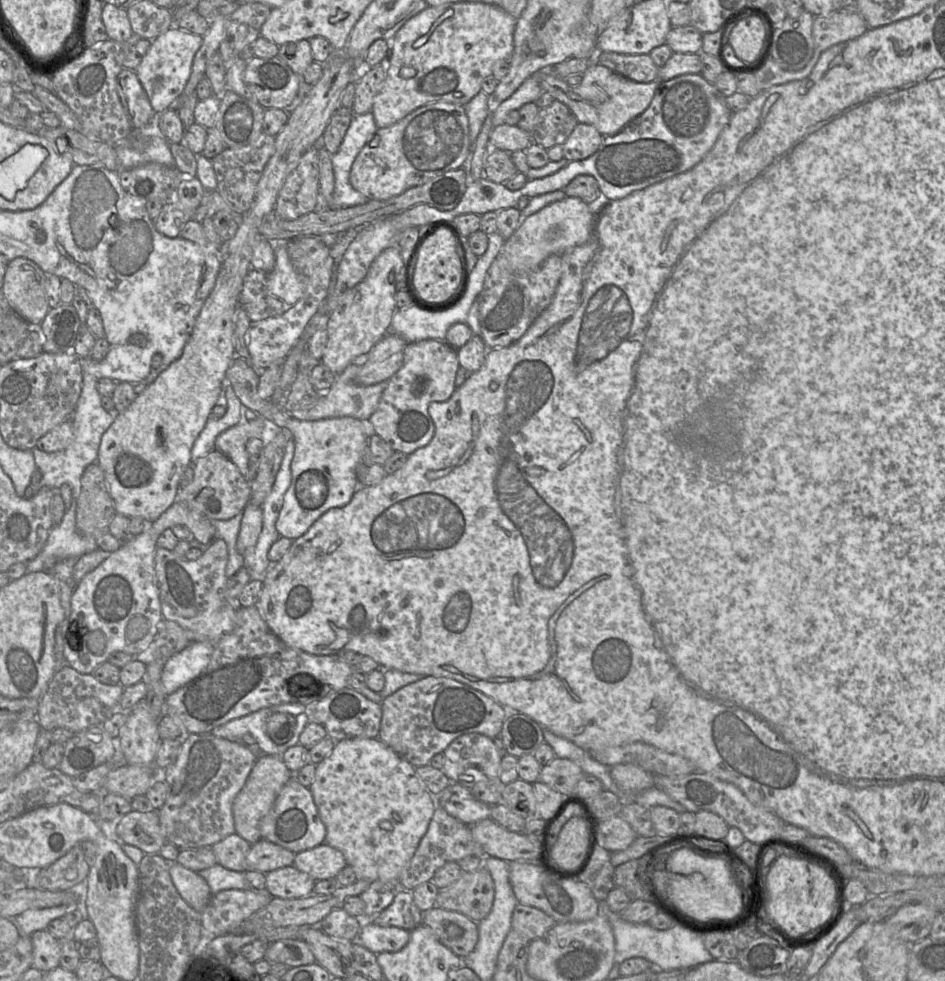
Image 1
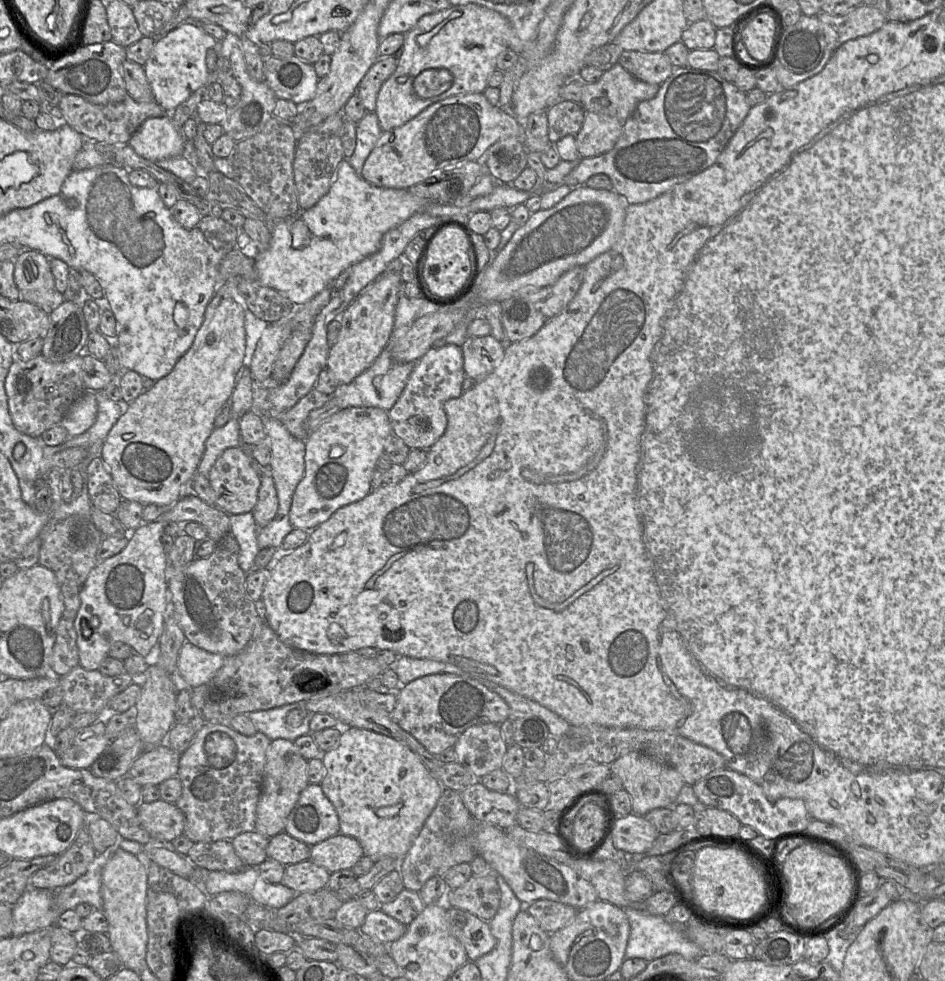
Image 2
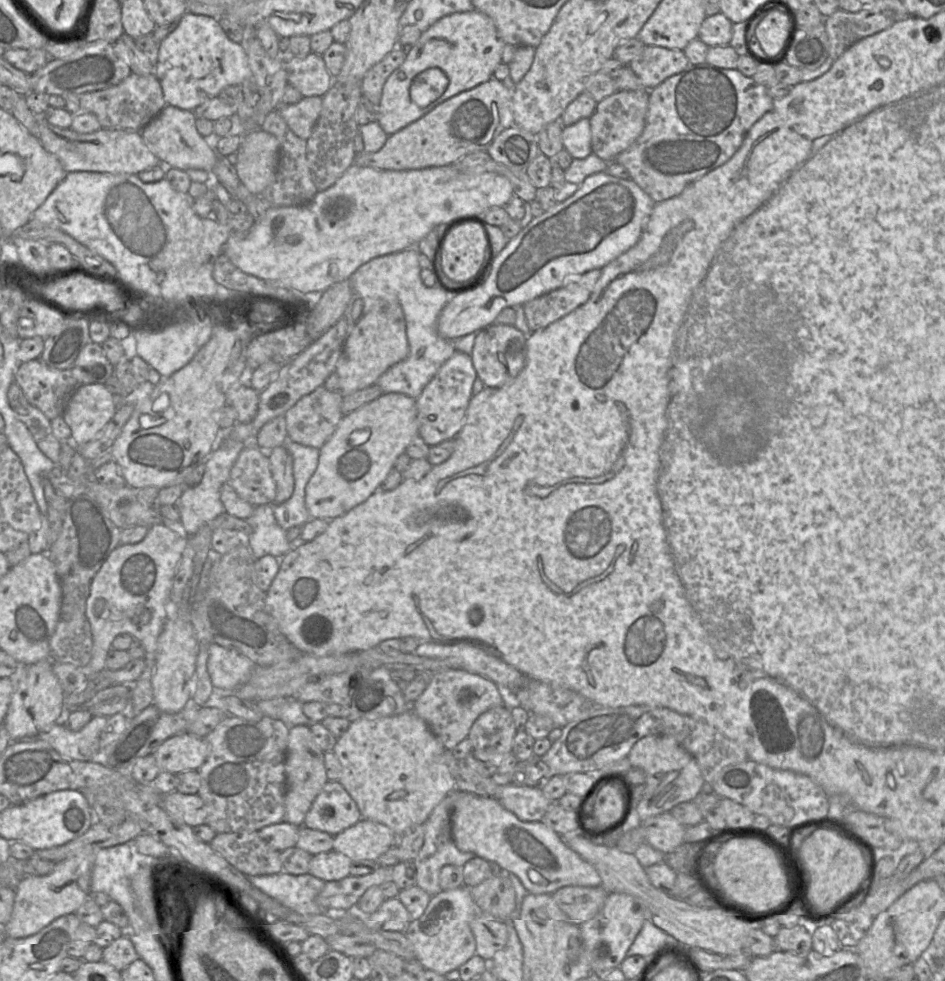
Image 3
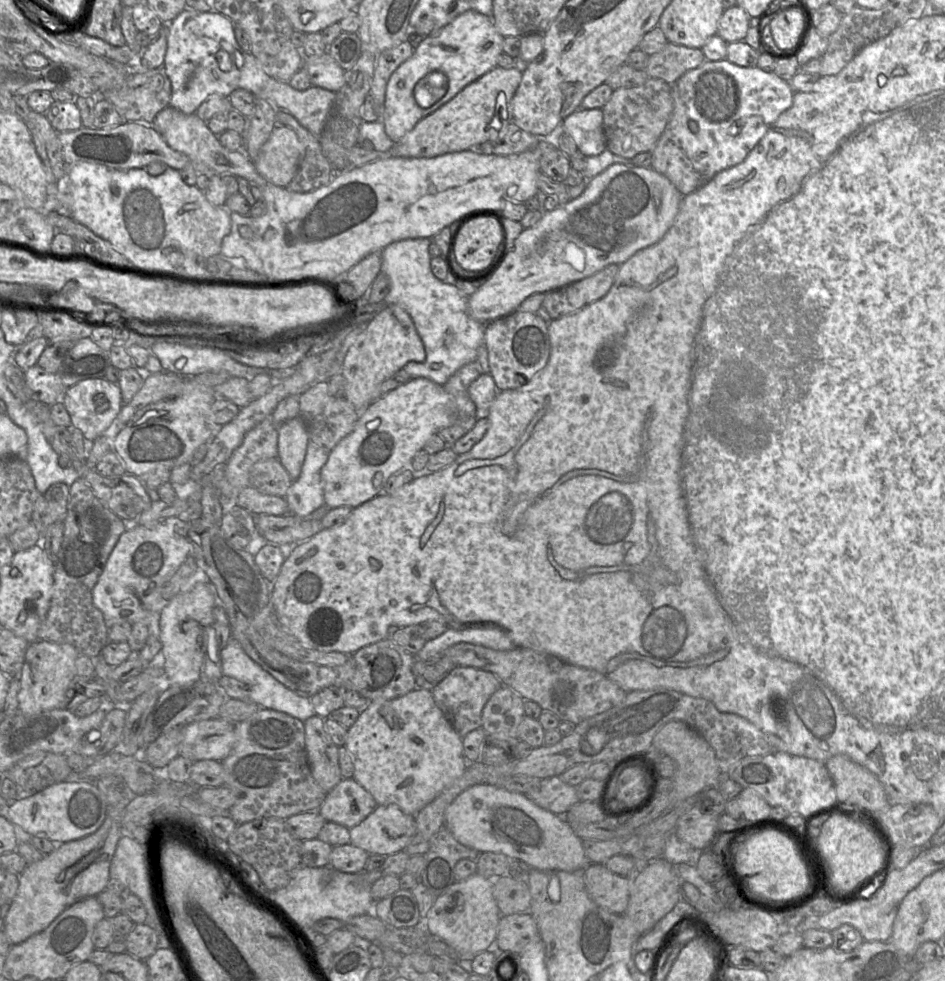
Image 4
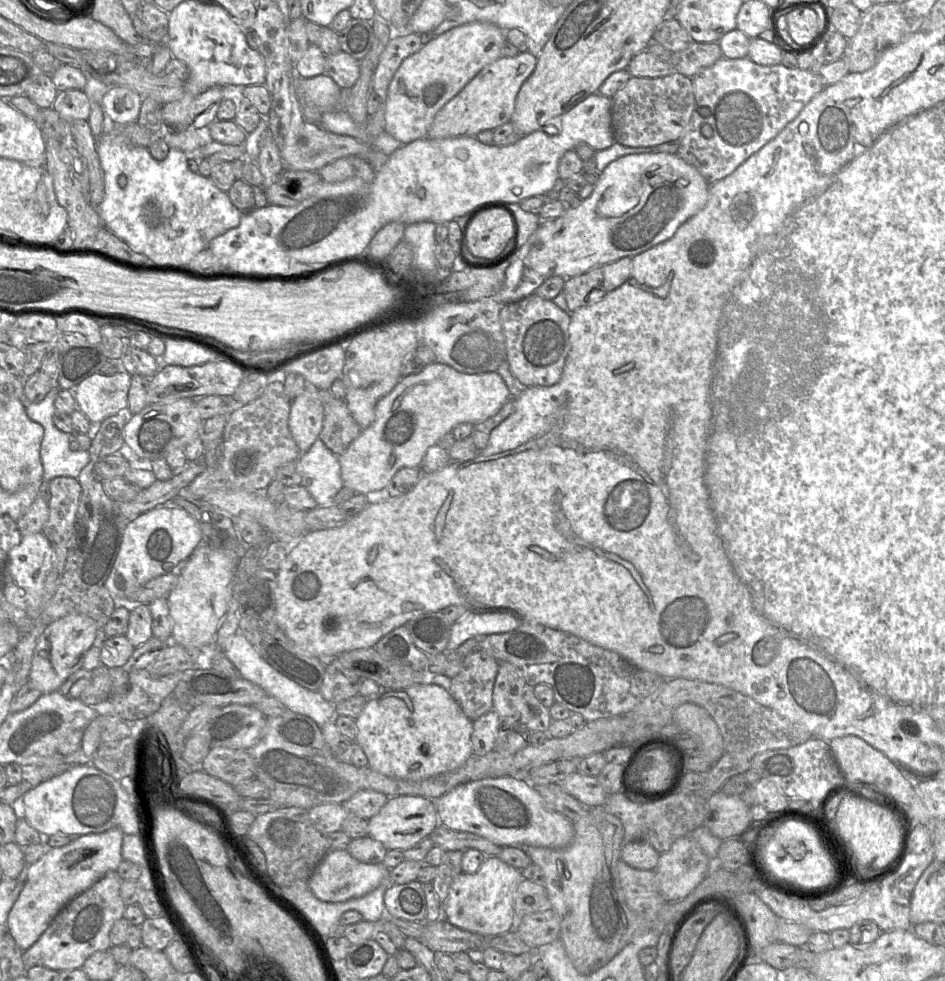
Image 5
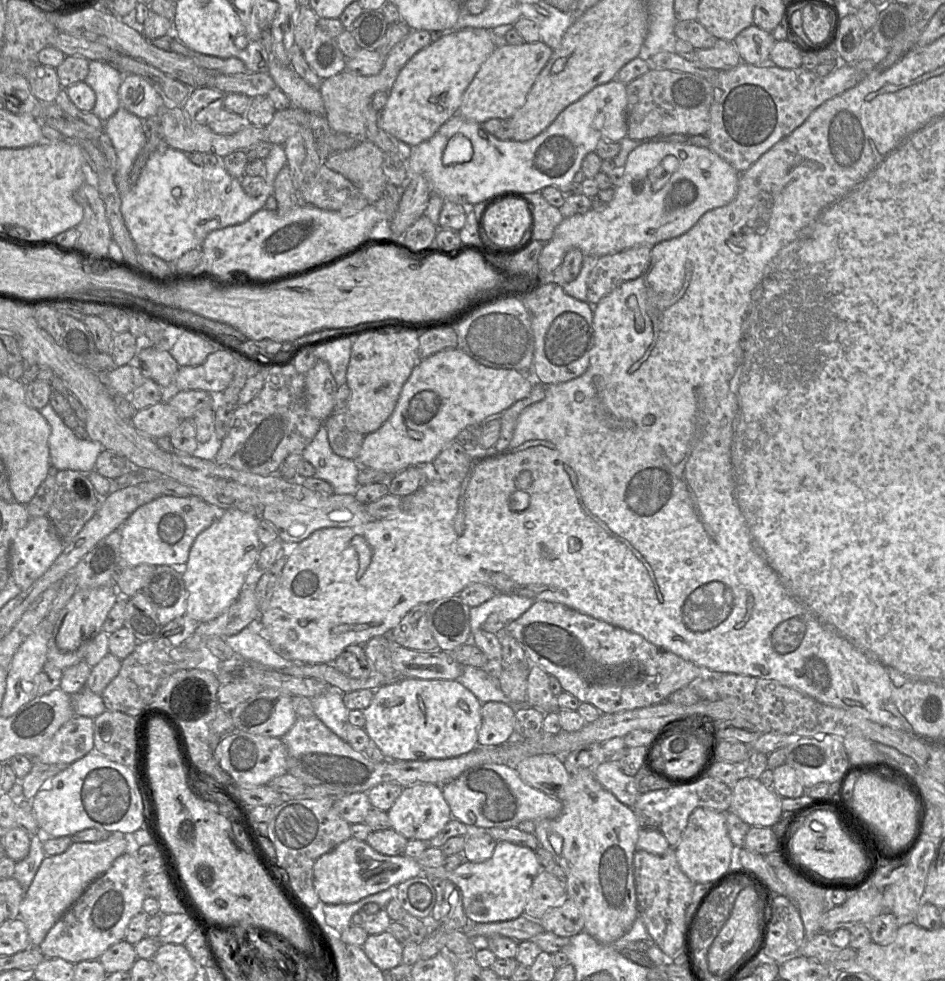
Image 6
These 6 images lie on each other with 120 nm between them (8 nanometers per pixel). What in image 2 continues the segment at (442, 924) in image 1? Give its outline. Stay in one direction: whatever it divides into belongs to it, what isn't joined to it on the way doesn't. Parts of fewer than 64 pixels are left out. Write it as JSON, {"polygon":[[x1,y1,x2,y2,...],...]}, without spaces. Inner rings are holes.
{"polygon":[[448,907,446,926,449,933,464,947,469,961,476,961,496,945,488,922,468,911]]}

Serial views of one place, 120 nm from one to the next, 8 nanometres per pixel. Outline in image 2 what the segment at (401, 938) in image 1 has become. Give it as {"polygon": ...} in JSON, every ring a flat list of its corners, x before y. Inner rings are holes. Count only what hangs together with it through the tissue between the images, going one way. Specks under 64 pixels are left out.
{"polygon":[[380,908,368,912,359,929,371,939,386,945,398,940,406,932,404,924,383,913]]}

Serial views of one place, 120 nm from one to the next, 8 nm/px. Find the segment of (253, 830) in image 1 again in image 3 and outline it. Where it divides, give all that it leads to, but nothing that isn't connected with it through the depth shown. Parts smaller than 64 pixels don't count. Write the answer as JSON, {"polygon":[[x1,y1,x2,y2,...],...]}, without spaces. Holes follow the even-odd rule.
{"polygon":[[297,725,290,728,285,760,287,783,285,795,285,822,302,827,306,814,310,810,315,798,328,782,324,756,325,753,313,740,310,726]]}

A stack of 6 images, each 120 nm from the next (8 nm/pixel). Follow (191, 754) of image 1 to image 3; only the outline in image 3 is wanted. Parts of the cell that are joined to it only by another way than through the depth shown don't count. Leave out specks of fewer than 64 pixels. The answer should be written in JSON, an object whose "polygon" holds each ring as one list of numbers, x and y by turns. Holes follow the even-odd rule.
{"polygon":[[226,716,213,731,204,736,209,754,197,769,201,780,197,794,206,806,207,815,204,824,217,834,221,834,244,830,258,831,284,821,287,791,285,760,289,731,290,728,281,720,269,716,263,716,257,722]]}

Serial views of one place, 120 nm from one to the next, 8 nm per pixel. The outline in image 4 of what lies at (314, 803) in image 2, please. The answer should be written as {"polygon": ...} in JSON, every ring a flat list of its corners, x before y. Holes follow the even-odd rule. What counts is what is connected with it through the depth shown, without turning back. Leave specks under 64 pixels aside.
{"polygon":[[347,778,327,793,318,811,326,822,350,829,361,823,376,807,373,796,353,778]]}

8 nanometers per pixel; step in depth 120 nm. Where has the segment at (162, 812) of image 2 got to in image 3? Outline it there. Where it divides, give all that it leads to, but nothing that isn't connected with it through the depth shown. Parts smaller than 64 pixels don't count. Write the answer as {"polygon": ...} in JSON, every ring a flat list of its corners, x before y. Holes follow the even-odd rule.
{"polygon":[[170,792,161,797,161,806,173,819,191,827,205,823,206,806,198,794]]}

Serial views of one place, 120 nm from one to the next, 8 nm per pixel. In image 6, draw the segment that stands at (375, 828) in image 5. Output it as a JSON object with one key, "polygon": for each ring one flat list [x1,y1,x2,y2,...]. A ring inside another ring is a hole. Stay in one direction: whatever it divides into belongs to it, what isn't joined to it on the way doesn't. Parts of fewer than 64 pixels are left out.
{"polygon":[[417,784,405,788,387,811,390,828,409,840,431,840,452,819,443,790,434,784]]}

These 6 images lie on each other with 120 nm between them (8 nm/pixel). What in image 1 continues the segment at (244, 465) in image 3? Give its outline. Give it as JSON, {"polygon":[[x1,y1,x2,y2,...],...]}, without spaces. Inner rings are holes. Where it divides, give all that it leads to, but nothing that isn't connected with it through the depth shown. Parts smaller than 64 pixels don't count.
{"polygon":[[214,449,193,463,194,476,190,484,180,486,177,500,210,521,229,520,244,511,249,504,251,484,238,467,222,452]]}

